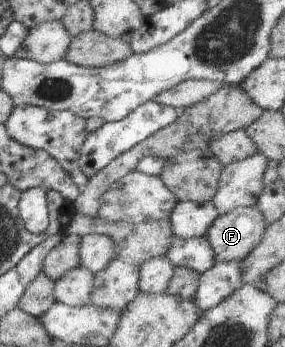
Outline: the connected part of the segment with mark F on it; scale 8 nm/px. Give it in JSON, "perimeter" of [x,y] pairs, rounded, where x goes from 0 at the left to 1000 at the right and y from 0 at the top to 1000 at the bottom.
{"perimeter":[[[898,594],[768,617],[716,680],[754,735],[754,761],[856,749],[919,692],[933,654],[926,620]]]}

